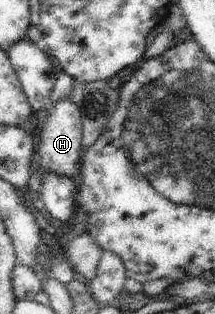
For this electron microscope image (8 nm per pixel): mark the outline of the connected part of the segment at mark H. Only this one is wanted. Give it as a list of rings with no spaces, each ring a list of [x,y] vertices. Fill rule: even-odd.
[[[72,97],[61,99],[58,103],[50,106],[50,117],[45,126],[40,129],[39,136],[42,139],[39,151],[42,157],[42,169],[61,176],[79,179],[85,157],[83,144],[85,121],[82,109]]]

